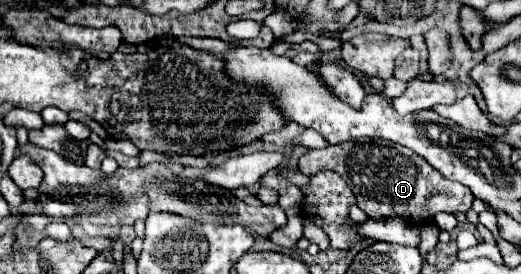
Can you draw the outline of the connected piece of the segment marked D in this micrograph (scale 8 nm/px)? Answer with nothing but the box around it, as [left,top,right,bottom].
[300,138,474,226]

